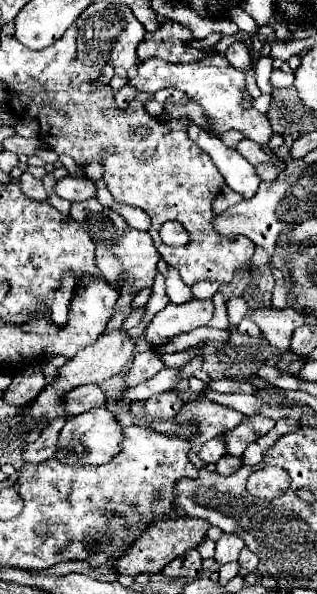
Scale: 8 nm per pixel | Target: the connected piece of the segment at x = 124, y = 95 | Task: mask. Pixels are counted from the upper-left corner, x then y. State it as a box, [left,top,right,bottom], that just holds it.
[115,84,137,108]

